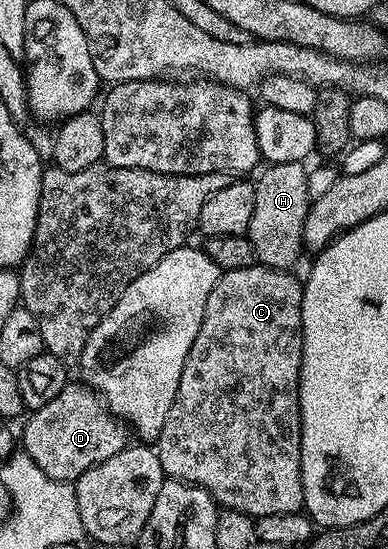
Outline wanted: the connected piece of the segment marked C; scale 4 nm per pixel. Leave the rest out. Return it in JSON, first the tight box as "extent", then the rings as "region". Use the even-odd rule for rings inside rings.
{"extent":[156,265,304,517],"region":[[[261,265],[219,274],[212,293],[208,293],[208,305],[204,305],[204,321],[200,321],[200,333],[196,333],[196,341],[192,341],[192,349],[188,349],[188,361],[184,361],[184,373],[180,373],[176,401],[172,401],[172,409],[168,409],[168,421],[164,421],[164,429],[156,440],[163,476],[202,487],[213,497],[219,508],[227,511],[239,511],[257,517],[272,513],[296,513],[304,507],[304,481],[300,473],[303,284],[299,280],[297,283],[292,276],[290,271],[273,271],[271,267]]]}

